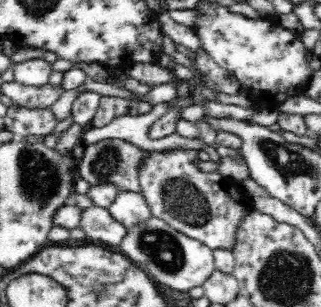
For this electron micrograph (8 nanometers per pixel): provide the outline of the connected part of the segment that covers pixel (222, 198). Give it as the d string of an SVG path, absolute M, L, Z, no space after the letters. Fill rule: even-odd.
M176 148L174 150L142 150L142 158L138 162L139 185L142 196L146 199L152 215L165 220L172 228L182 234L203 242L208 248L225 248L231 250L236 236L238 220L248 214L251 208L238 191L233 180L222 177L218 172L202 172L198 166L197 148Z

